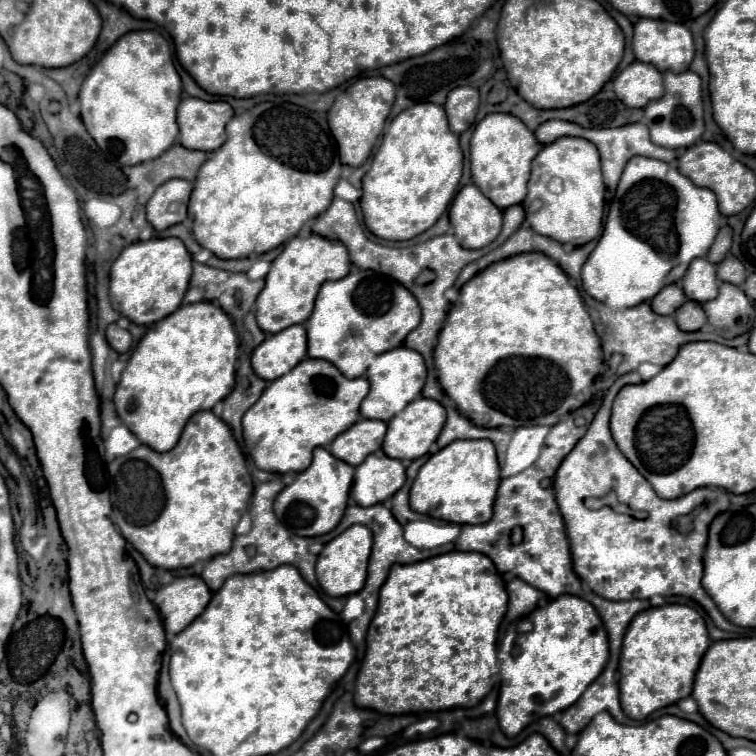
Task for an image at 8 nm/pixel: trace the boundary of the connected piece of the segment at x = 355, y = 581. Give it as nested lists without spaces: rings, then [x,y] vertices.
[[[352,525],[344,533],[334,537],[330,543],[326,543],[316,561],[316,577],[322,591],[330,597],[358,593],[366,581],[370,551],[372,551],[372,533],[364,525]]]

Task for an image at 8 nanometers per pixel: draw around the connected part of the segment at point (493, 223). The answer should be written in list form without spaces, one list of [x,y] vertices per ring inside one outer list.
[[[474,183],[460,189],[448,215],[454,237],[464,249],[490,245],[502,229],[502,211]]]

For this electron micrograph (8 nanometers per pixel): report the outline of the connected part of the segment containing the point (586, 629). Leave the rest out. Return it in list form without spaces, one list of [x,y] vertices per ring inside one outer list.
[[[560,595],[558,599],[550,601],[546,607],[534,609],[526,621],[530,621],[530,629],[520,631],[520,621],[514,621],[508,627],[508,633],[498,645],[498,656],[502,663],[500,671],[500,697],[496,707],[496,717],[502,731],[508,737],[518,735],[528,723],[540,717],[554,715],[558,711],[568,709],[584,691],[586,687],[602,673],[608,661],[608,637],[606,629],[596,613],[596,609],[574,595]]]

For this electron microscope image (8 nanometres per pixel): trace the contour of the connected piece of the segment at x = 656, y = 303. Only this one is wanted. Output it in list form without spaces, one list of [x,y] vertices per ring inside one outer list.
[[[674,283],[674,285],[666,285],[666,287],[650,301],[650,305],[652,305],[654,313],[658,313],[658,315],[672,315],[684,301],[686,301],[686,295],[684,295],[682,287]]]

